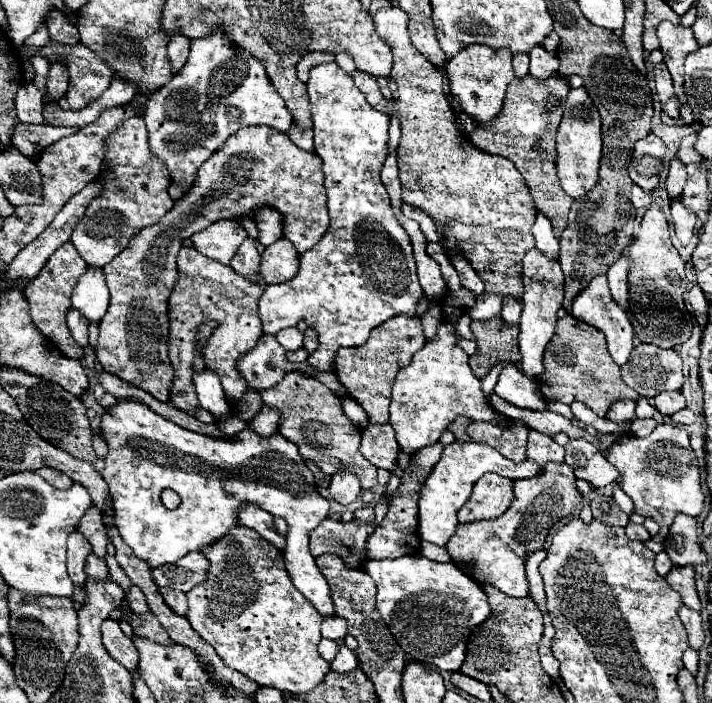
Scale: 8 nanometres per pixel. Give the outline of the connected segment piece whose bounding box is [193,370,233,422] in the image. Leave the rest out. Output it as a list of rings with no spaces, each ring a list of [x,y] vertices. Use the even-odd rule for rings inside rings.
[[[211,370],[195,372],[193,382],[195,382],[195,388],[197,388],[199,404],[203,408],[207,408],[217,422],[227,422],[229,418],[233,418],[233,410],[225,400],[223,386],[221,386],[215,372],[211,372]]]

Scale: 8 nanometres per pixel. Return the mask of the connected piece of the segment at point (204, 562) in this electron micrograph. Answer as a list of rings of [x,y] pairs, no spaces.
[[[191,552],[187,556],[183,556],[181,560],[173,562],[173,564],[165,564],[163,568],[153,568],[153,580],[157,582],[157,586],[169,586],[181,592],[189,592],[191,588],[195,588],[197,584],[207,580],[207,572],[209,572],[209,560],[203,554]]]

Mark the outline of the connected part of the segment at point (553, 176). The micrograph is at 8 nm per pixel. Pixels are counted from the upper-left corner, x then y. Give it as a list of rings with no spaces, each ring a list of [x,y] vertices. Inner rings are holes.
[[[555,74],[545,82],[537,82],[527,76],[527,80],[513,80],[507,88],[507,100],[503,104],[503,112],[495,116],[487,128],[477,128],[469,140],[475,148],[509,158],[517,170],[523,174],[529,192],[533,196],[535,208],[545,214],[553,224],[555,238],[561,238],[561,232],[567,226],[567,214],[573,204],[573,198],[565,194],[559,184],[557,168],[555,168],[555,136],[565,110],[565,98],[569,92],[569,84],[563,76]]]

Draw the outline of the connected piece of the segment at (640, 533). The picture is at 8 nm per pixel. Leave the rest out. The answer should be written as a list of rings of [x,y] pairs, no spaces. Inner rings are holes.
[[[629,522],[627,526],[625,526],[625,532],[627,532],[627,536],[631,538],[631,540],[641,540],[641,542],[647,542],[651,536],[649,536],[649,532],[647,532],[647,528],[643,526],[643,524],[633,524],[633,522]]]

